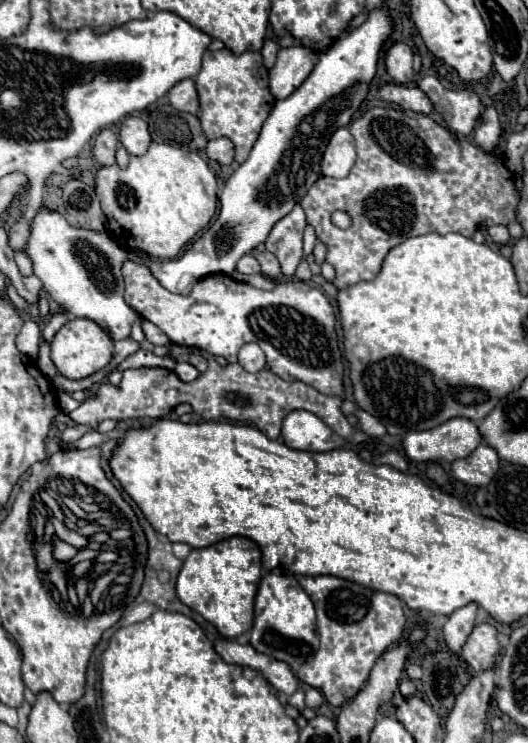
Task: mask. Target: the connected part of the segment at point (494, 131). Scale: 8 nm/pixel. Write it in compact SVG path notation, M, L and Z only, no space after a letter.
M489 106L489 114L483 114L483 120L477 124L473 132L473 140L477 146L481 146L485 152L489 152L493 146L499 144L501 136L501 126L499 126L499 116L493 106Z

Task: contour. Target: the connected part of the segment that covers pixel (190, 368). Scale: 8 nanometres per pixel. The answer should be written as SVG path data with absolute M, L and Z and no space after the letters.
M177 362L175 374L177 374L181 380L189 382L189 380L193 380L193 378L199 376L199 370L197 370L193 364L189 364L189 362Z

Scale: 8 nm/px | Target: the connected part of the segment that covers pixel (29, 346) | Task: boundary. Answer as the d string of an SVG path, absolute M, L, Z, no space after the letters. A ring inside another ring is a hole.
M27 320L17 336L17 348L23 354L29 354L29 358L37 358L37 350L39 350L39 342L41 342L41 328Z

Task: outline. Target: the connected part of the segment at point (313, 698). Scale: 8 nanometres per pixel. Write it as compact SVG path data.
M310 687L305 692L305 703L309 708L317 709L323 704L324 701L325 699L322 693L313 687Z

